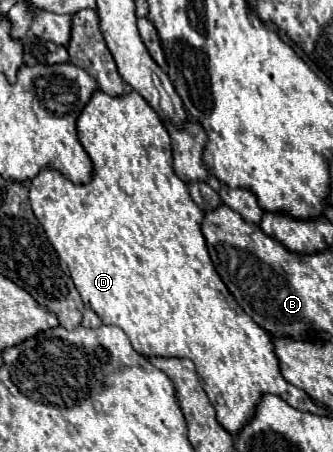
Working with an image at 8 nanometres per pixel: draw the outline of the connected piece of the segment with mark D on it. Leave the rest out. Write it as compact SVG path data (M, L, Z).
M95 91L91 101L87 103L87 107L83 109L83 113L79 115L77 119L77 131L79 131L79 141L83 145L83 149L89 153L91 161L93 161L93 179L87 183L87 185L75 185L71 183L69 179L65 179L59 171L55 169L43 169L29 185L29 201L31 201L31 207L33 207L33 213L35 217L39 219L39 223L43 225L53 249L57 251L57 255L67 263L69 267L69 273L71 273L71 279L85 303L87 309L93 309L99 319L105 323L105 325L117 325L125 331L125 335L129 337L133 349L137 353L141 353L143 357L185 357L185 359L191 359L197 367L197 373L201 377L201 383L203 383L203 389L211 401L211 405L215 407L217 411L217 421L221 423L221 427L225 431L229 431L231 435L237 435L255 415L255 407L259 405L261 397L265 393L271 393L271 395L277 395L281 397L283 401L287 401L291 407L299 409L299 411L309 411L315 403L311 401L311 397L297 389L295 385L287 383L281 375L281 369L279 369L279 359L275 355L275 347L273 347L273 341L271 341L271 335L265 333L235 301L228 289L225 289L223 281L219 279L213 263L211 263L211 257L207 253L207 245L205 245L205 237L201 233L201 221L203 221L203 211L193 203L191 195L189 195L189 189L187 185L175 175L173 171L173 157L171 157L171 139L169 139L169 133L165 129L165 125L161 123L161 119L157 117L157 113L147 105L147 101L137 93L137 91L131 91L123 97L111 97L103 91Z

